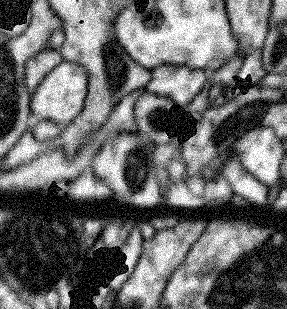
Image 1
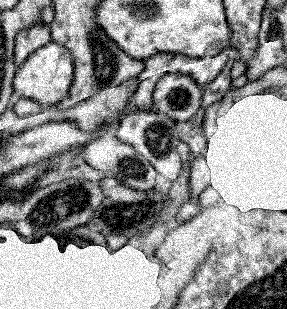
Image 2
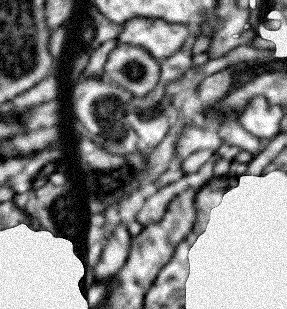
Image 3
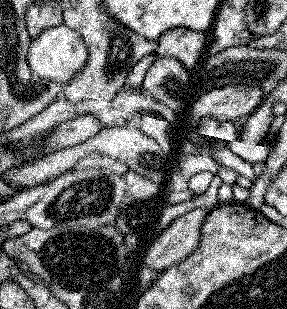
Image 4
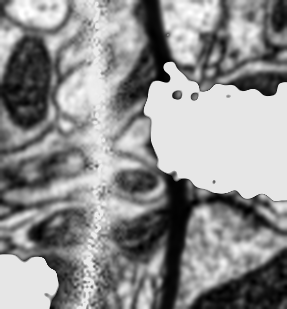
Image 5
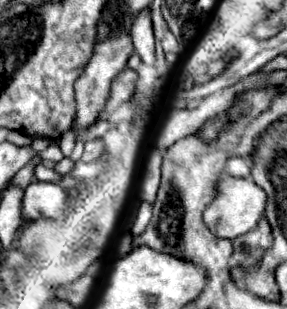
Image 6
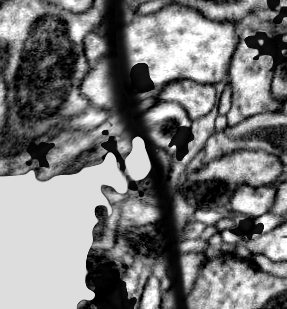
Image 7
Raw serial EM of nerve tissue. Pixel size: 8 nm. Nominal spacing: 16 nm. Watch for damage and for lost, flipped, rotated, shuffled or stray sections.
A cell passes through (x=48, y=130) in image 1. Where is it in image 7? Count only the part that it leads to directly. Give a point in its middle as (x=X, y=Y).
(x=90, y=119)

